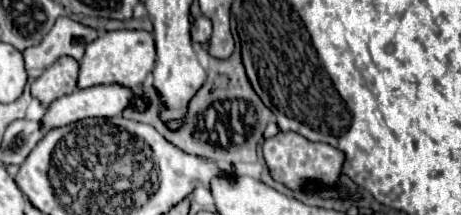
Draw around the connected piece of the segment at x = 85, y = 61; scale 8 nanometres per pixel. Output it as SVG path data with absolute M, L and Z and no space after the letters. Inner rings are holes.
M143 29L105 31L93 43L87 45L87 51L83 59L79 61L79 65L81 65L79 81L77 81L79 89L93 87L93 85L107 85L107 83L119 83L119 85L135 89L153 71L153 65L155 65L153 35Z

